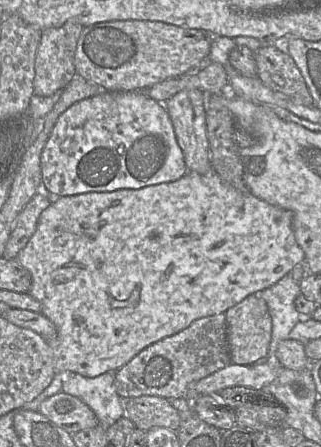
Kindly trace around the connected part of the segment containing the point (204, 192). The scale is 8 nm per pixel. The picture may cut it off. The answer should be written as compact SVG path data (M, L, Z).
M213 169L205 174L187 172L179 180L140 189L52 198L51 204L40 214L35 232L16 259L32 277L32 285L27 293L41 303L41 313L57 328L57 337L48 341L54 353L55 373L71 371L93 378L108 371L117 371L148 345L185 329L196 319L225 313L248 295L276 284L305 260L305 254L294 235L292 218L291 211L255 197L248 188L246 191L235 188Z

